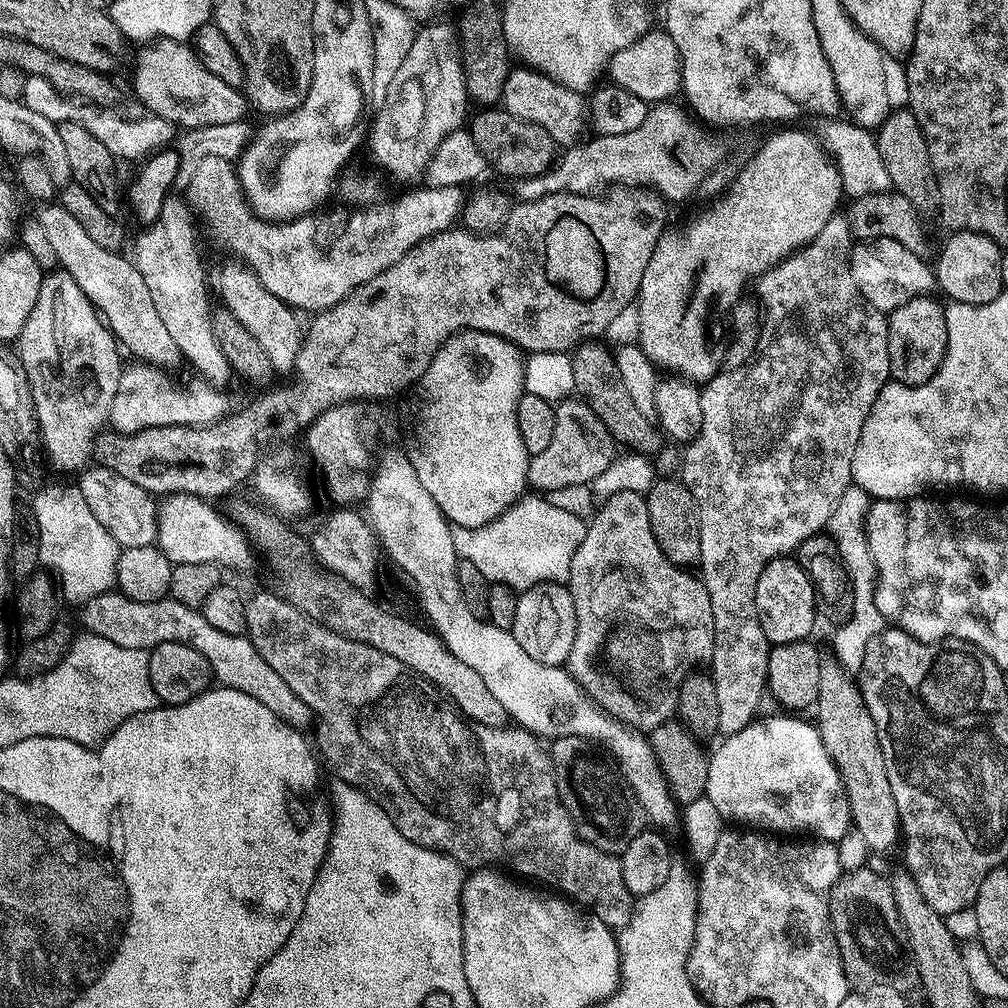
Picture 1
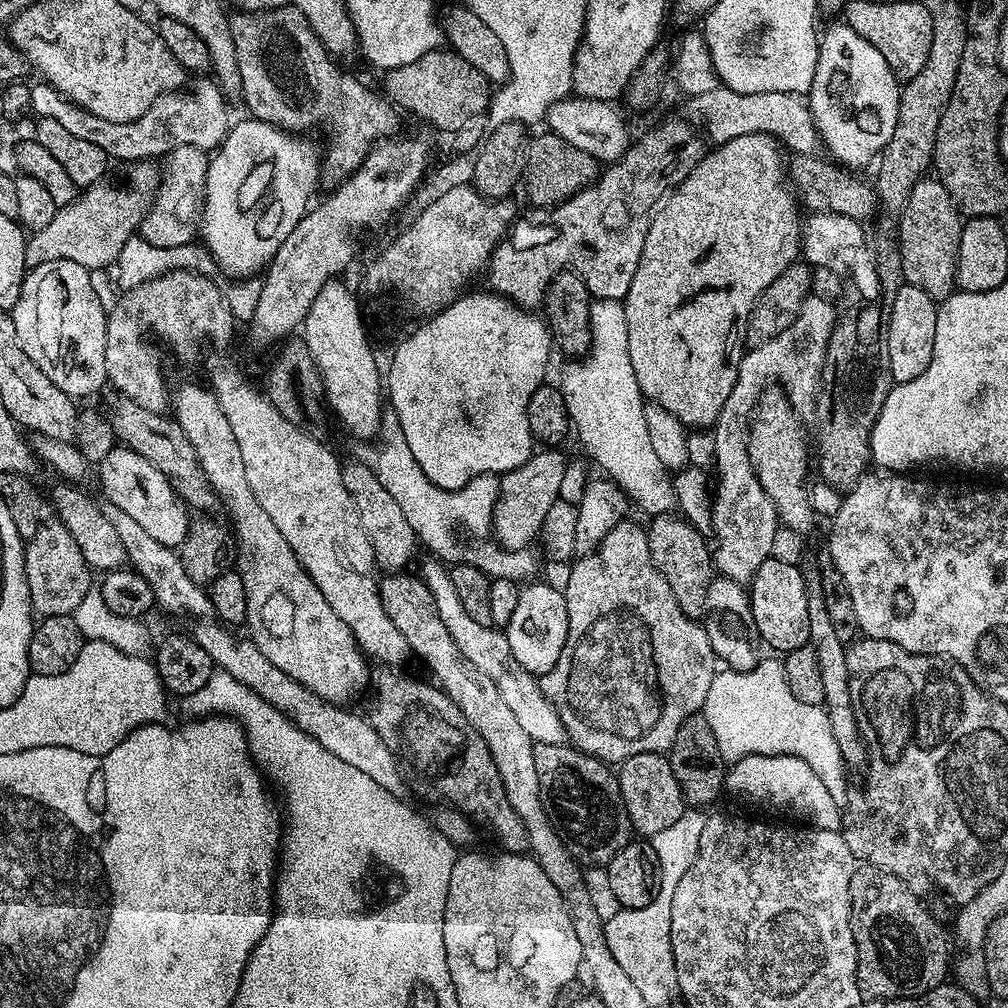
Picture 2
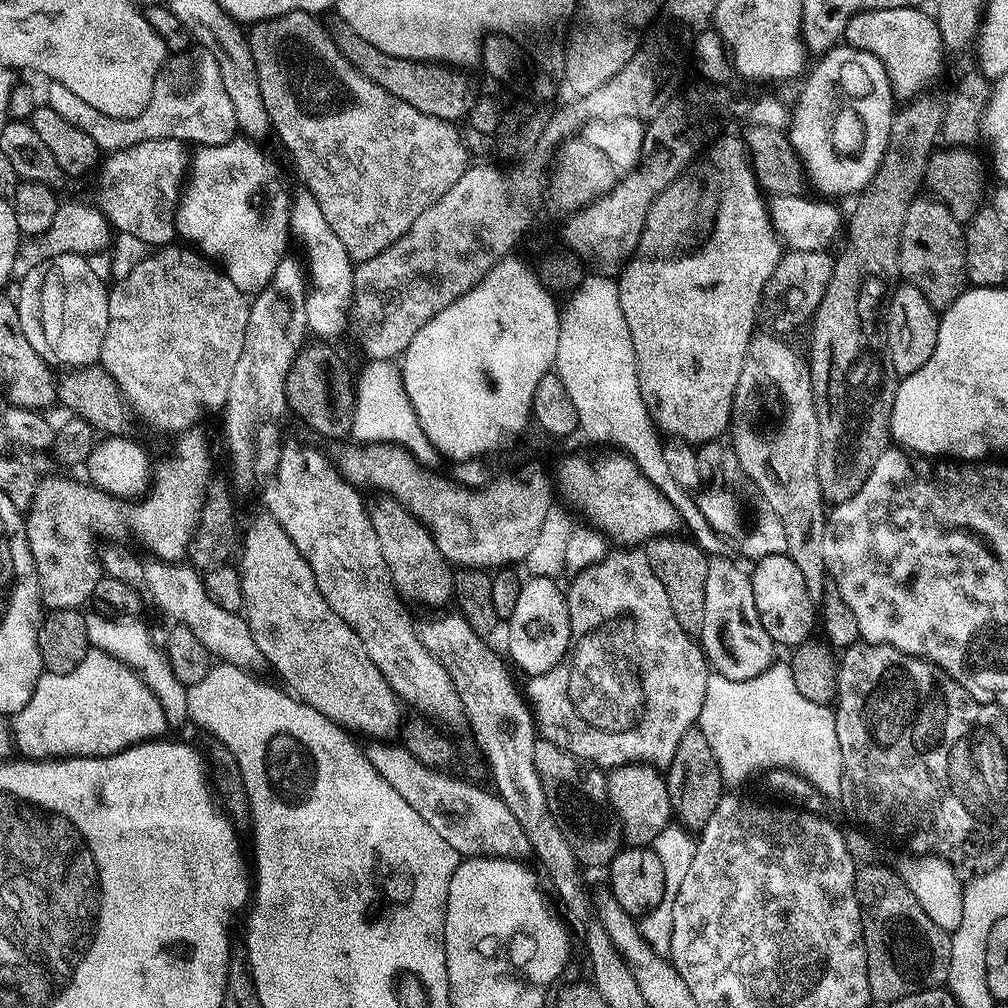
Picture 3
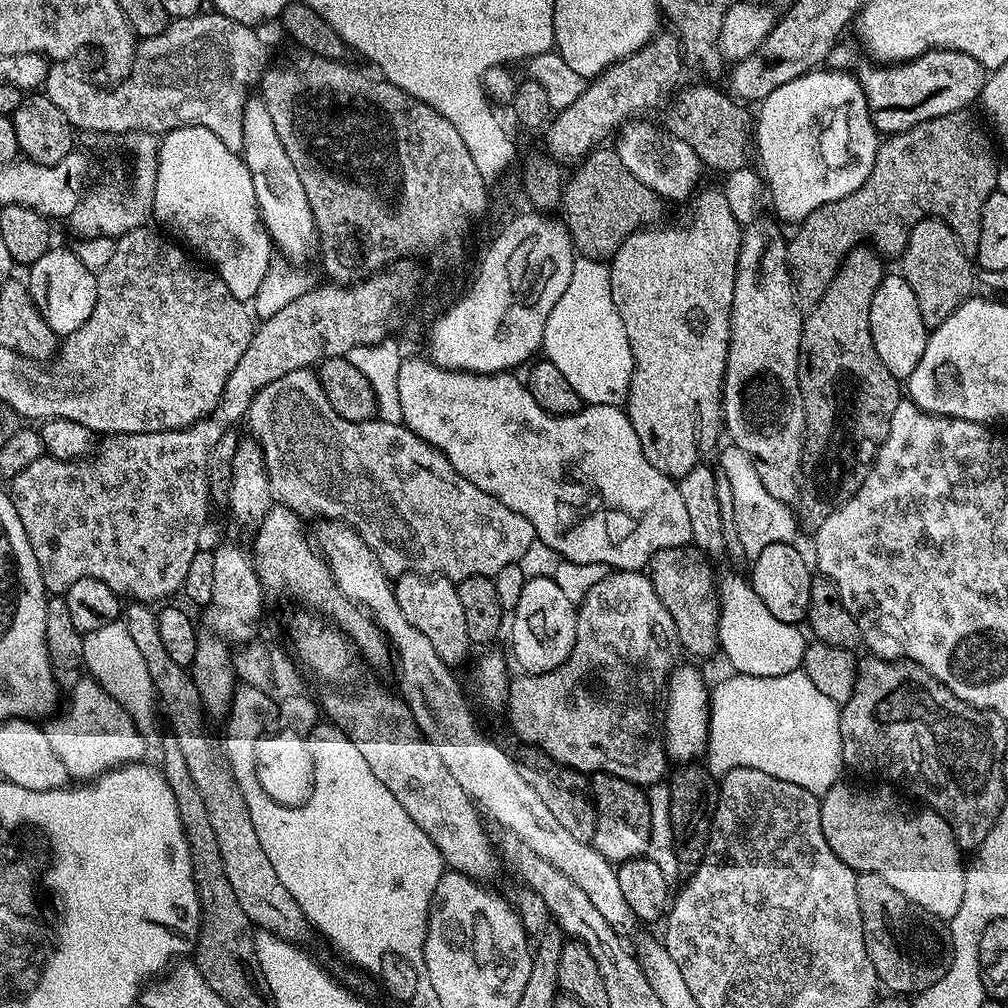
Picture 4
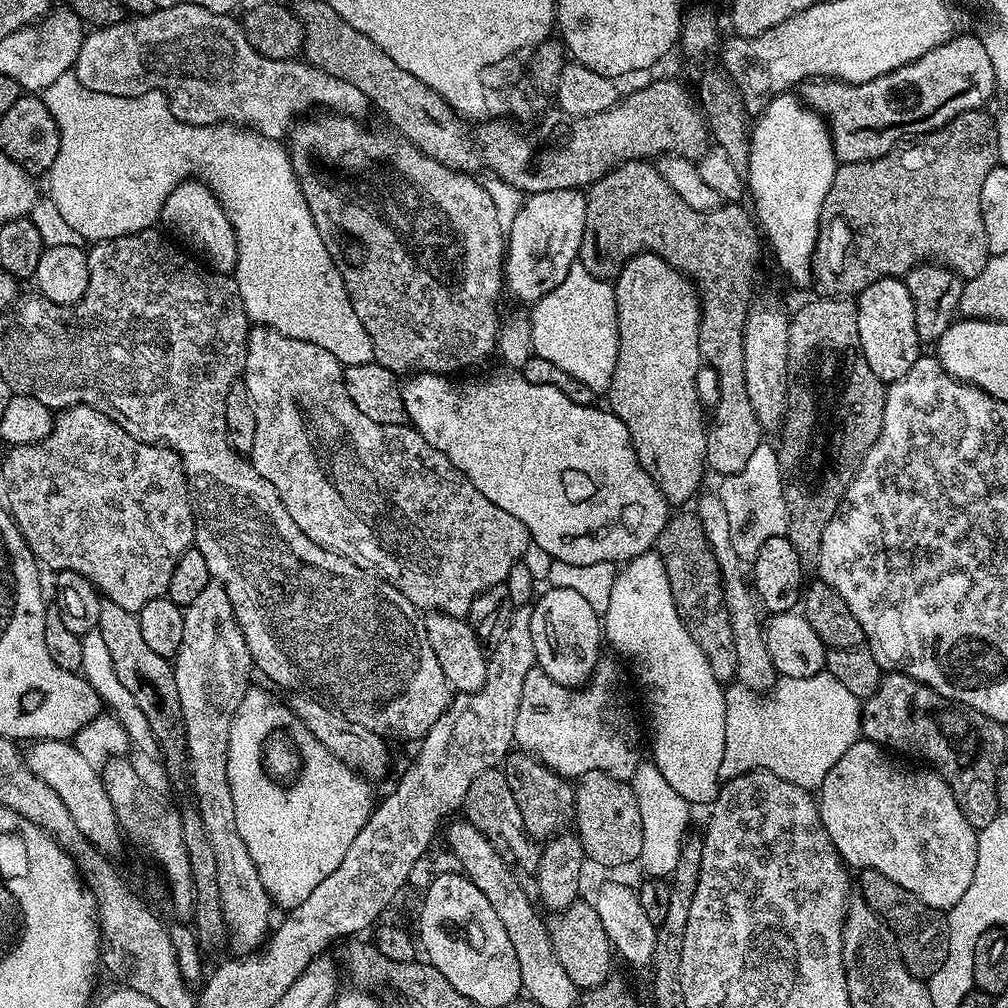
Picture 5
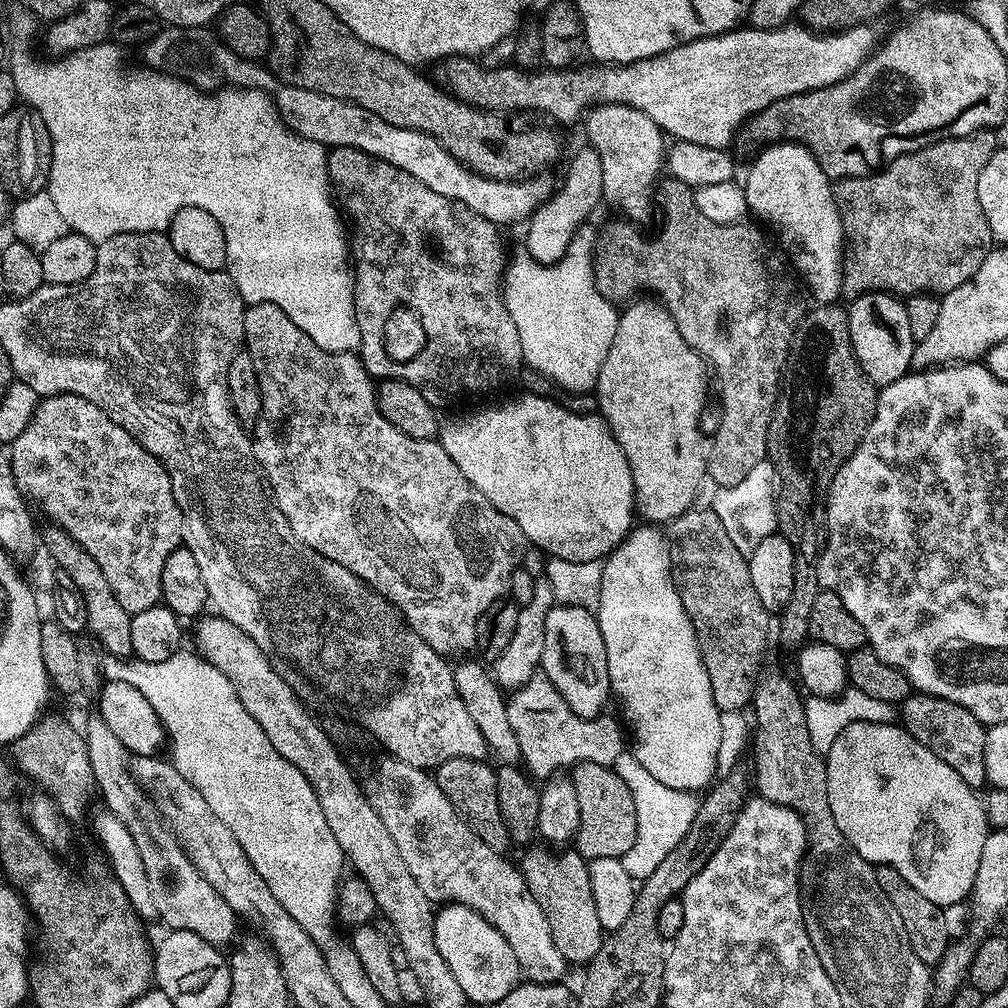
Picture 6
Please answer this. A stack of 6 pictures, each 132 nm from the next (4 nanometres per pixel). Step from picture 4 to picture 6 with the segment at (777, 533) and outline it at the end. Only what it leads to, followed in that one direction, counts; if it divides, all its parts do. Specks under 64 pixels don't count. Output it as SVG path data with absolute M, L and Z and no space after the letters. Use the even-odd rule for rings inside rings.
M765 458L742 478L742 482L720 486L715 489L710 507L714 514L718 514L726 534L730 534L730 542L746 557L754 554L754 550L762 543L762 538L777 535L776 523L776 471L771 460Z

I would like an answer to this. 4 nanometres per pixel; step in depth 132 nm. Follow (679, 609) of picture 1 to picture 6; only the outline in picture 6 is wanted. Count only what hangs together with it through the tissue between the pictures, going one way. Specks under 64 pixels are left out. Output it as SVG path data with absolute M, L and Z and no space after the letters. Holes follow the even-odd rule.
M543 674L533 676L523 686L515 689L507 701L510 726L514 730L514 738L518 738L518 746L520 747L520 760L523 767L533 777L551 778L561 770L571 769L582 762L612 766L626 750L626 732L619 719L616 721L614 717L608 716L609 714L601 714L592 720L587 720L574 714L574 710L570 710L570 706L566 706L566 698L562 698L562 694L558 694L556 687Z

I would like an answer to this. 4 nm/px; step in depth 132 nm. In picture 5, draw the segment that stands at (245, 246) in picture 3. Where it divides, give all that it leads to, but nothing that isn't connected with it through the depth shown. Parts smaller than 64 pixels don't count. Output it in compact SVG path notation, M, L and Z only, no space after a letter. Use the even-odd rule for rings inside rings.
M199 179L185 180L173 190L170 198L166 198L166 202L162 206L160 220L162 224L165 224L163 227L177 241L185 240L193 248L191 251L211 271L225 274L235 273L238 250L236 249L236 235L232 229L232 223L224 212L223 206L218 202L218 198Z

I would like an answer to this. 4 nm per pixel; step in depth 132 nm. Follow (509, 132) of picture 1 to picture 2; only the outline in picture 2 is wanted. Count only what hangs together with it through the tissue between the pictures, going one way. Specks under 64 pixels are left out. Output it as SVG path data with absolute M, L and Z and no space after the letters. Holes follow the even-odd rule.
M545 131L543 135L536 136L533 140L531 137L527 145L522 192L524 188L529 202L534 207L551 210L595 181L598 175L598 161L586 154L586 150L570 146L570 142L558 138L553 132Z

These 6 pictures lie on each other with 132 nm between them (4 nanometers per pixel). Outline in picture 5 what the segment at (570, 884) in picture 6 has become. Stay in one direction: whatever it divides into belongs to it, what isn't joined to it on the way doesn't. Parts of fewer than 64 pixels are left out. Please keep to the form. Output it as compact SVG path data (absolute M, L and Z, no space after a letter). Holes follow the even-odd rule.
M577 898L568 907L555 913L551 917L548 924L548 933L552 939L554 946L554 954L558 954L558 962L562 962L562 970L566 970L566 974L570 974L570 982L576 984L577 989L587 990L597 988L599 984L609 979L612 968L612 960L614 961L614 949L610 938L606 938L606 930L602 930L602 918L598 918L595 903L584 901L584 898Z

